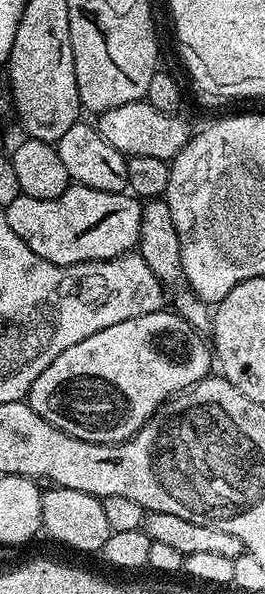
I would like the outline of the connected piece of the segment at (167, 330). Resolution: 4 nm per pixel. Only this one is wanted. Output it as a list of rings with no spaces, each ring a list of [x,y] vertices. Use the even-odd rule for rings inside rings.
[[[164,308],[154,310],[151,314],[142,314],[133,320],[121,320],[121,324],[113,324],[113,328],[101,328],[101,332],[93,332],[93,336],[85,336],[85,340],[81,340],[81,344],[73,344],[73,348],[65,348],[65,352],[61,352],[61,356],[57,356],[57,360],[53,360],[53,364],[49,364],[49,368],[45,368],[45,372],[41,372],[41,376],[37,376],[37,380],[33,380],[26,401],[33,408],[33,412],[37,412],[37,416],[41,416],[49,424],[53,424],[61,432],[65,432],[77,440],[113,444],[114,442],[124,442],[133,438],[137,431],[153,417],[163,401],[171,395],[197,384],[202,378],[208,377],[212,370],[213,350],[208,339],[200,331],[192,328],[181,315]]]

